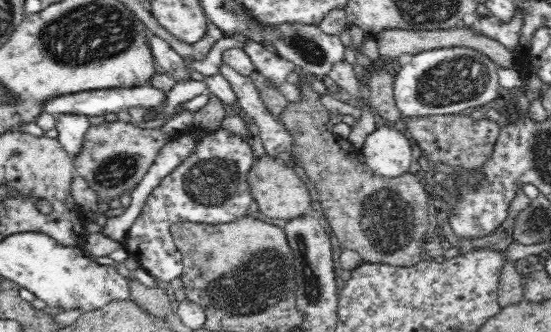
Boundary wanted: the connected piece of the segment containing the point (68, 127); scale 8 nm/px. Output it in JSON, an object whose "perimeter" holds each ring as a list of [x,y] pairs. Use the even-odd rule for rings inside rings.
{"perimeter":[[[59,114],[56,115],[55,122],[58,142],[72,158],[75,157],[81,151],[85,132],[90,127],[89,117],[78,114]]]}

